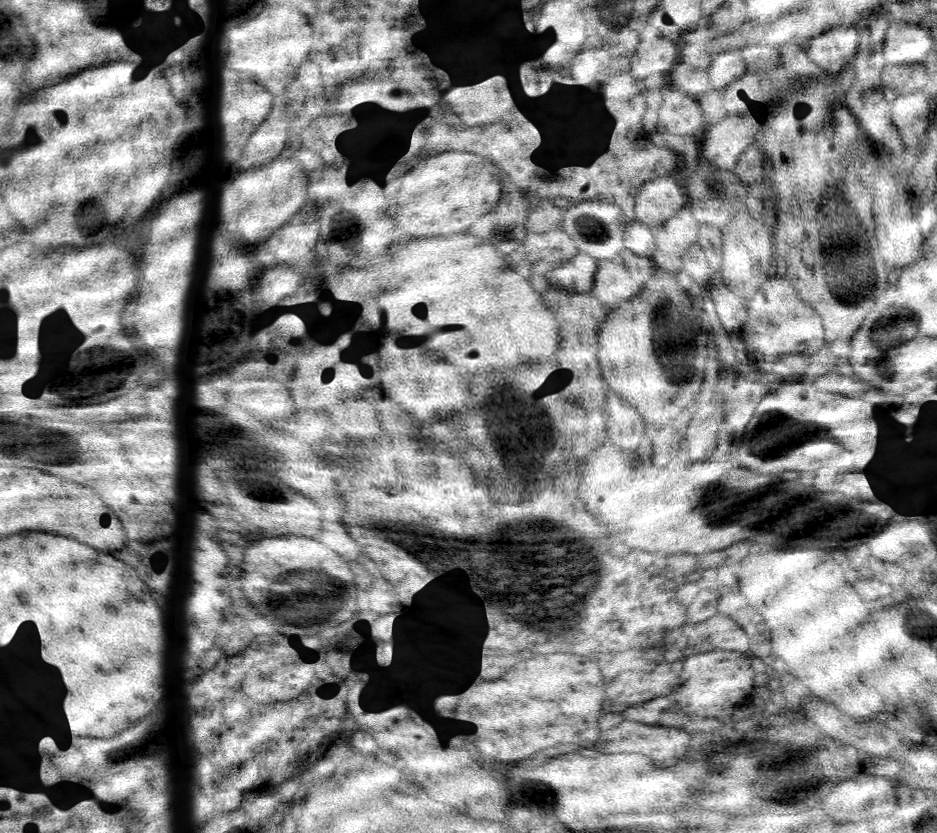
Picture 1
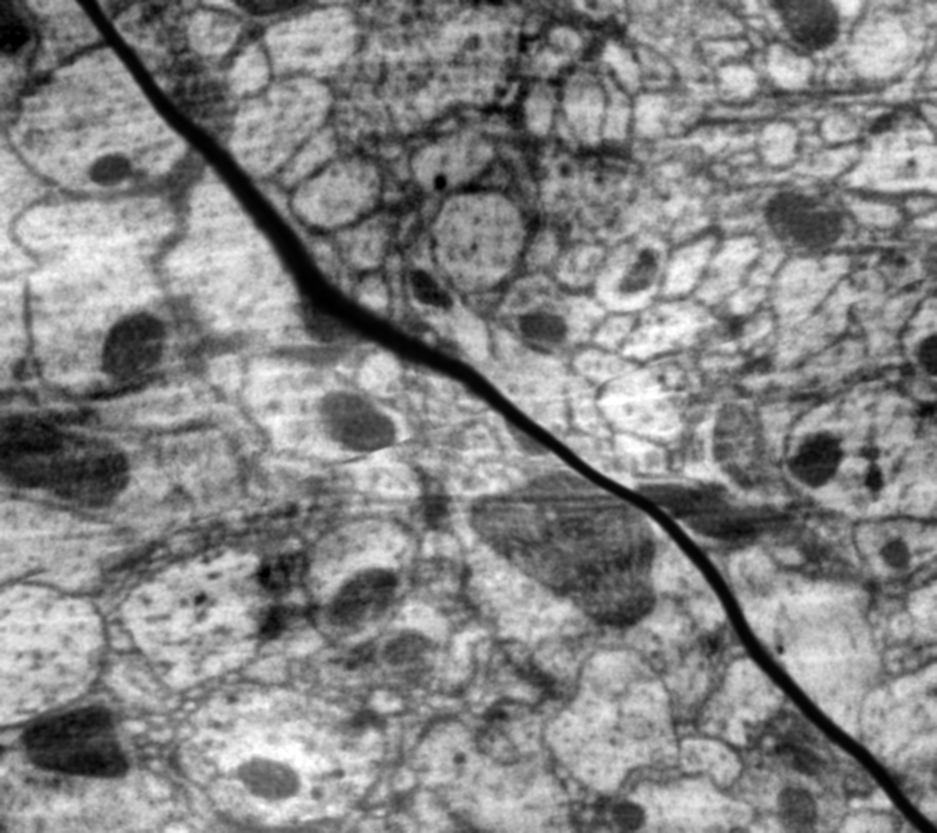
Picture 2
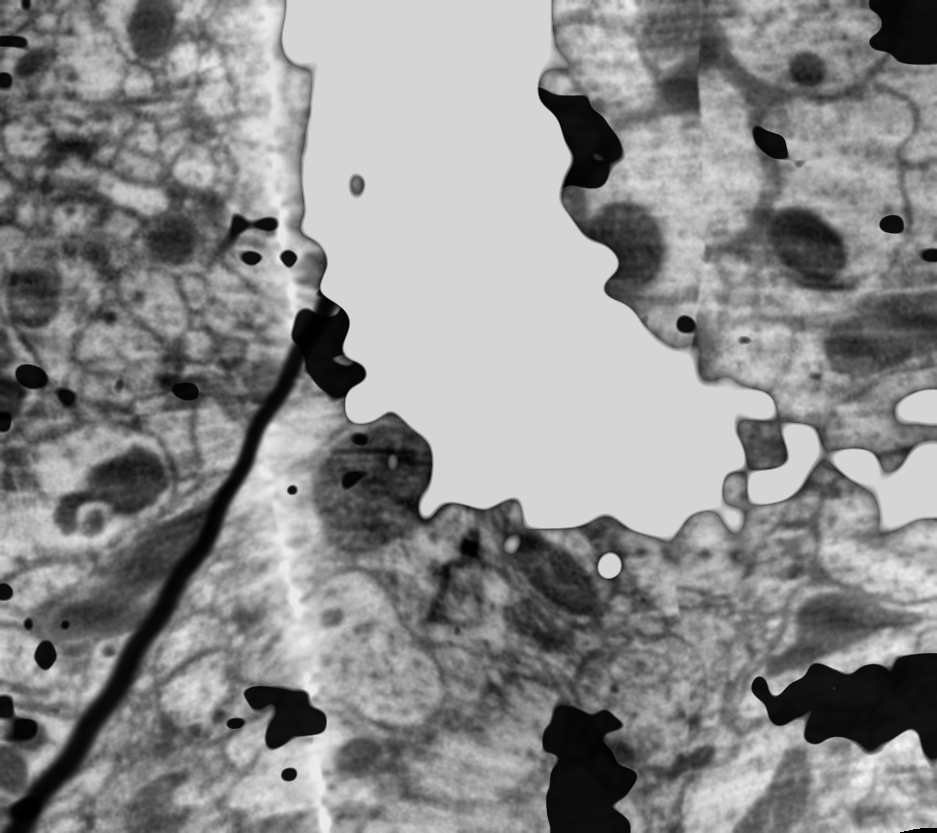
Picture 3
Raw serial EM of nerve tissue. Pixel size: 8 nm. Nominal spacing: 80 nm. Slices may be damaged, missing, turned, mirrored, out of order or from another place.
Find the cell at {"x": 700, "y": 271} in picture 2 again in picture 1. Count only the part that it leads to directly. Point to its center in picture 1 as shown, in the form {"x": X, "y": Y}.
{"x": 658, "y": 200}

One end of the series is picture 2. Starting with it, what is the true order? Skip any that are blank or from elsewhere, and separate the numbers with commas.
2, 3, 1

